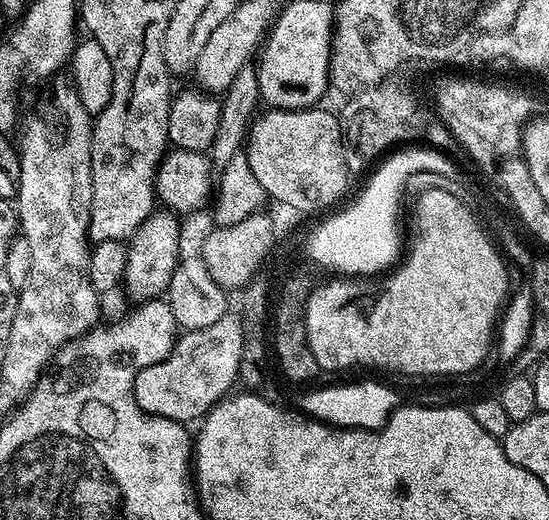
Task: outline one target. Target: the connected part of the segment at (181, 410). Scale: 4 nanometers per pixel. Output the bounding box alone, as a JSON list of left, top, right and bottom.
[133,313,245,423]

